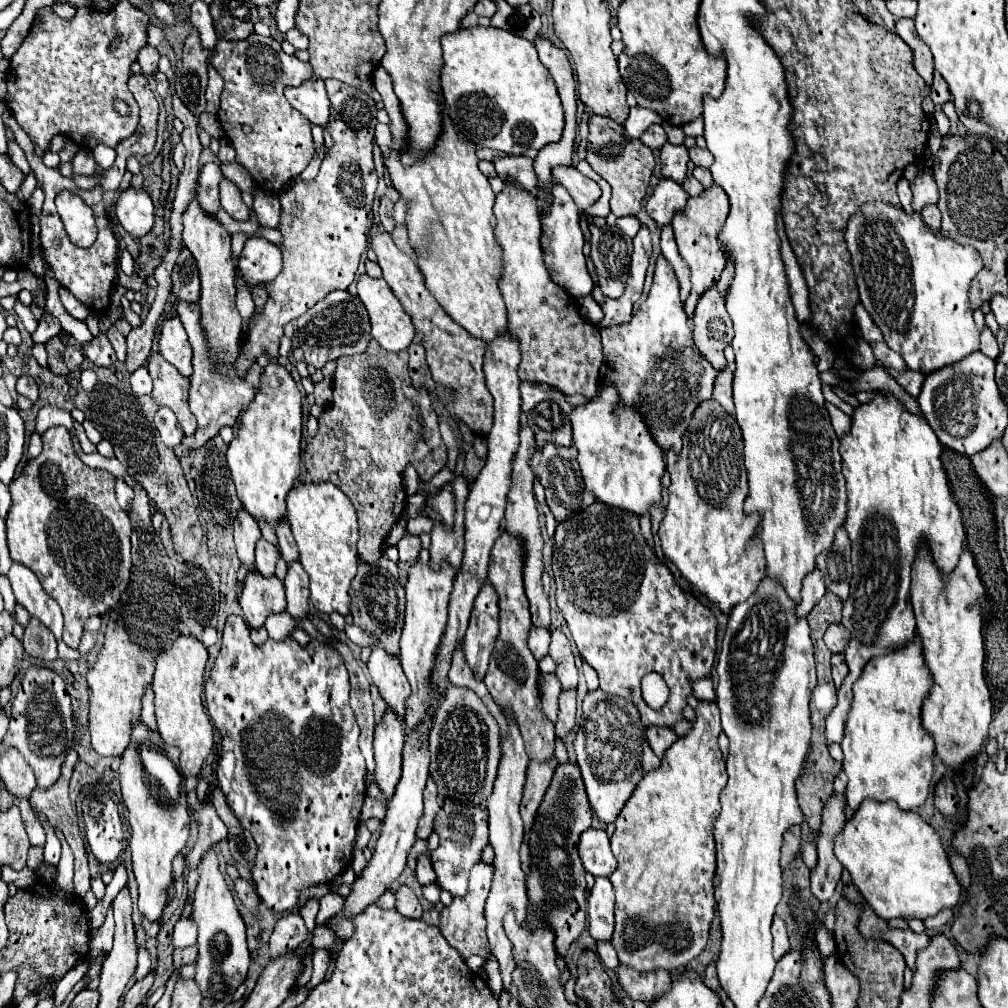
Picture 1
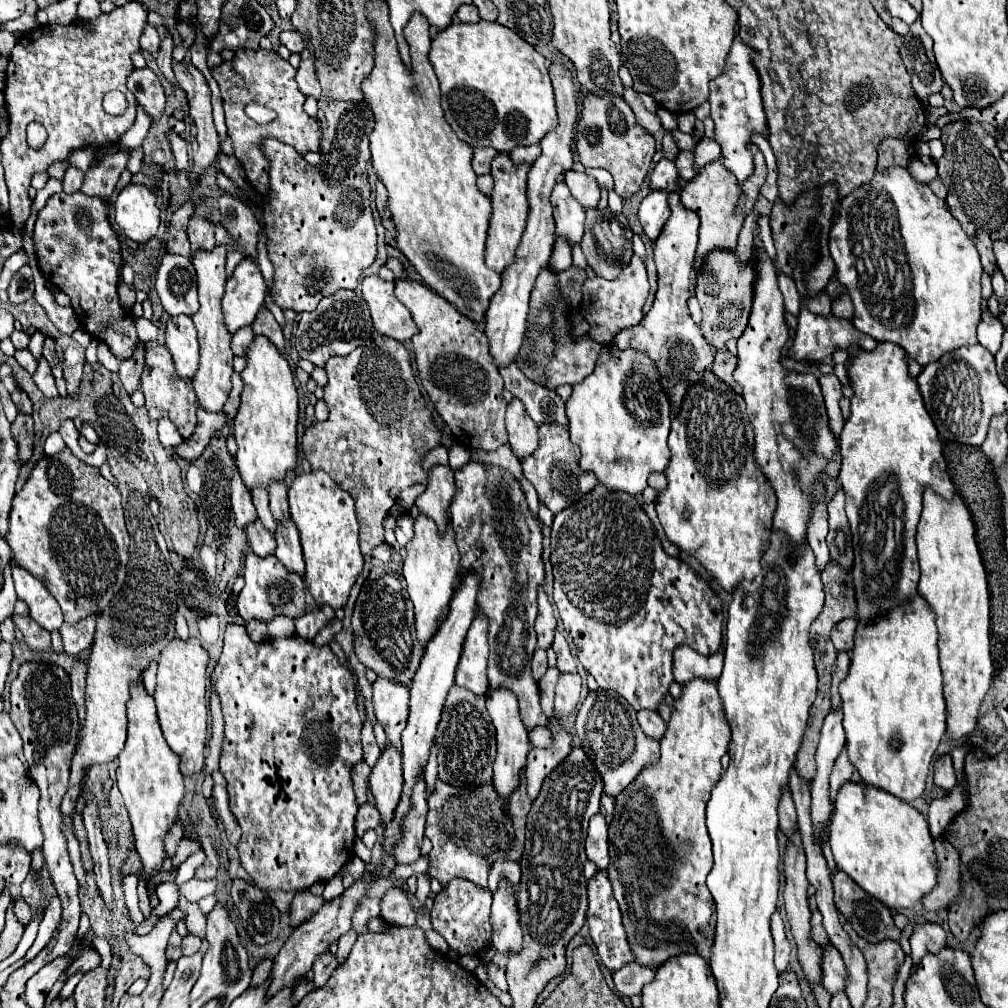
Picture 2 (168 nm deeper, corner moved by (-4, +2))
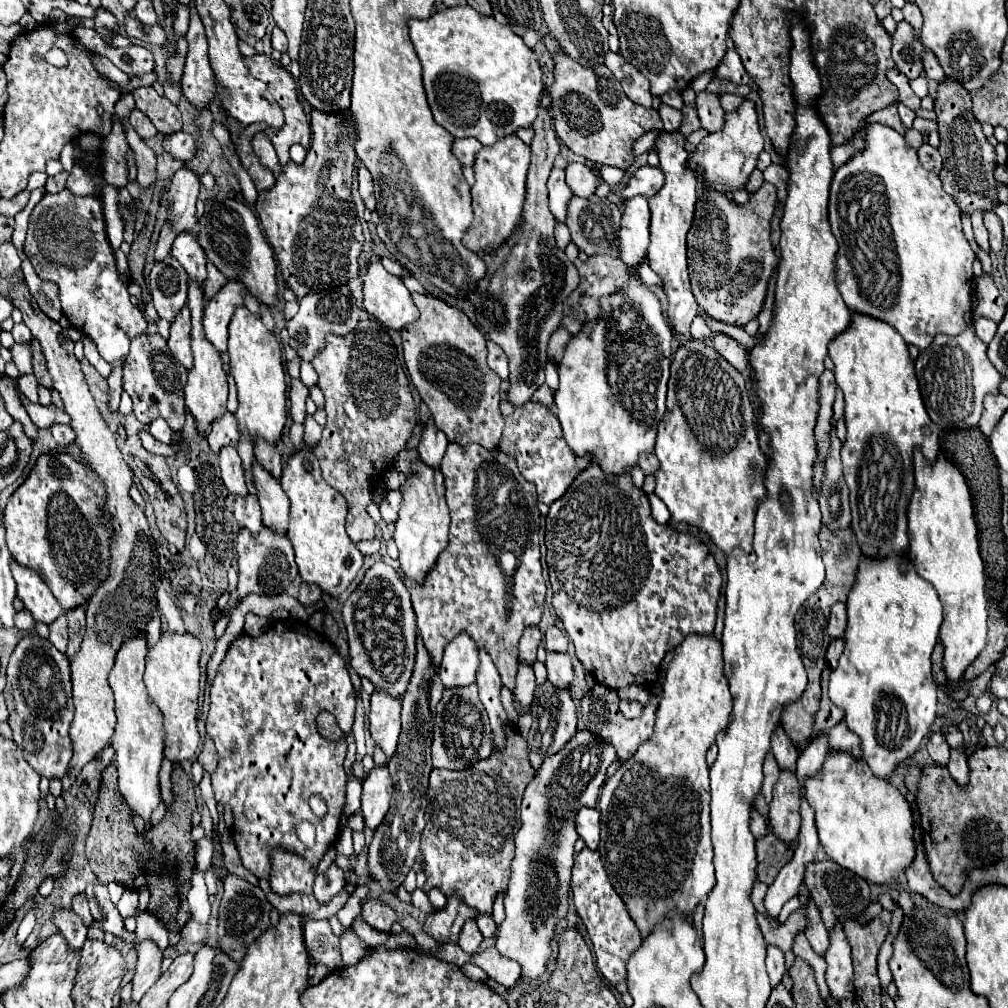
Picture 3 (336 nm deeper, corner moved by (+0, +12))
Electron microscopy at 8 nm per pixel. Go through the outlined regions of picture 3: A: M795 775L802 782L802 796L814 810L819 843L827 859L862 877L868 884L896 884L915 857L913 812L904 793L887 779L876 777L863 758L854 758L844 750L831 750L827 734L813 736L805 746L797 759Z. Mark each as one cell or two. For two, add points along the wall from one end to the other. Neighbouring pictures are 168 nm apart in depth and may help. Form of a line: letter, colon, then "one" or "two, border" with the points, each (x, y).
A: two, border (829, 748), (826, 751), (826, 757), (821, 767), (802, 782)

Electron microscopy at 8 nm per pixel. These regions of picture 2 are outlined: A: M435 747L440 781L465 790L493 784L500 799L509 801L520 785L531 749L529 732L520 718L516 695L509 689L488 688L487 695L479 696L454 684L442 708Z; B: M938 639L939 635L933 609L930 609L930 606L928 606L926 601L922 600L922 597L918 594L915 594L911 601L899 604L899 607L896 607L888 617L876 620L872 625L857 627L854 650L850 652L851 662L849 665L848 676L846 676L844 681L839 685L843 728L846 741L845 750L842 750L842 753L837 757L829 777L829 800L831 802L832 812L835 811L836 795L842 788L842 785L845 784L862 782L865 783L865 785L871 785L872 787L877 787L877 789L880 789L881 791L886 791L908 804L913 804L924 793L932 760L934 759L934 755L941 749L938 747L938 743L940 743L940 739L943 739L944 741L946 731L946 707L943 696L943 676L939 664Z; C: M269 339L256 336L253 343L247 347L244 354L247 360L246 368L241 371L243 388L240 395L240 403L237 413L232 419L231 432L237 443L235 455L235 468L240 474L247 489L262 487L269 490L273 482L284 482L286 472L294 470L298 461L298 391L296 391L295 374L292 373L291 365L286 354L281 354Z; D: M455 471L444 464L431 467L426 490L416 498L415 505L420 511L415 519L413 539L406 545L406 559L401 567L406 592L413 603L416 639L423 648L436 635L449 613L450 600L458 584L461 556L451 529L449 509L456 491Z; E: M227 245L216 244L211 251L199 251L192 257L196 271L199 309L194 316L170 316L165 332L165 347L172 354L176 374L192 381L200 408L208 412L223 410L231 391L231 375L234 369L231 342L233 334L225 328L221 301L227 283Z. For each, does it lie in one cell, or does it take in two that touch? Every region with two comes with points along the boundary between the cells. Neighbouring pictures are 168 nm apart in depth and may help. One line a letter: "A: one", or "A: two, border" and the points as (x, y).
A: two, border (485, 695), (485, 709), (494, 727), (496, 741), (491, 783)
B: two, border (845, 749), (852, 765), (861, 781)
C: one
D: two, border (419, 515), (427, 516), (439, 533), (444, 533), (450, 528)
E: two, border (191, 316), (198, 344), (198, 366), (191, 380)

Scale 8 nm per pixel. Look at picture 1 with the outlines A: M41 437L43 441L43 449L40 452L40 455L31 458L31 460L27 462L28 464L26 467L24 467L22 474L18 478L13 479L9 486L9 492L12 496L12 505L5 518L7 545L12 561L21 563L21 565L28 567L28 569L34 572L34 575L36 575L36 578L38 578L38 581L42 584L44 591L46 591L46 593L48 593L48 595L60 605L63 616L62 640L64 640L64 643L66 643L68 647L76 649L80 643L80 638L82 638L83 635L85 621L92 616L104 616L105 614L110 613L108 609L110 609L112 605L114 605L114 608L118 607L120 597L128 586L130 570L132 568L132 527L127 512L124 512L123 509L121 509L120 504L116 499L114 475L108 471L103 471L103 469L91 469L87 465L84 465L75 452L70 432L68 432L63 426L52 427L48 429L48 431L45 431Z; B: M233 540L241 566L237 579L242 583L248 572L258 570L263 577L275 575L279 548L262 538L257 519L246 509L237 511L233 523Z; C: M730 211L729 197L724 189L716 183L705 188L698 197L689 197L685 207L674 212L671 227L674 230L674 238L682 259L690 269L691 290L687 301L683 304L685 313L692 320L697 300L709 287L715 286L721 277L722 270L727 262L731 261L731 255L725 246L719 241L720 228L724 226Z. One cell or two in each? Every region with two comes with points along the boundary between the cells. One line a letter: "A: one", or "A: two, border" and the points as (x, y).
A: one
B: two, border (261, 538), (254, 546), (255, 569)
C: one

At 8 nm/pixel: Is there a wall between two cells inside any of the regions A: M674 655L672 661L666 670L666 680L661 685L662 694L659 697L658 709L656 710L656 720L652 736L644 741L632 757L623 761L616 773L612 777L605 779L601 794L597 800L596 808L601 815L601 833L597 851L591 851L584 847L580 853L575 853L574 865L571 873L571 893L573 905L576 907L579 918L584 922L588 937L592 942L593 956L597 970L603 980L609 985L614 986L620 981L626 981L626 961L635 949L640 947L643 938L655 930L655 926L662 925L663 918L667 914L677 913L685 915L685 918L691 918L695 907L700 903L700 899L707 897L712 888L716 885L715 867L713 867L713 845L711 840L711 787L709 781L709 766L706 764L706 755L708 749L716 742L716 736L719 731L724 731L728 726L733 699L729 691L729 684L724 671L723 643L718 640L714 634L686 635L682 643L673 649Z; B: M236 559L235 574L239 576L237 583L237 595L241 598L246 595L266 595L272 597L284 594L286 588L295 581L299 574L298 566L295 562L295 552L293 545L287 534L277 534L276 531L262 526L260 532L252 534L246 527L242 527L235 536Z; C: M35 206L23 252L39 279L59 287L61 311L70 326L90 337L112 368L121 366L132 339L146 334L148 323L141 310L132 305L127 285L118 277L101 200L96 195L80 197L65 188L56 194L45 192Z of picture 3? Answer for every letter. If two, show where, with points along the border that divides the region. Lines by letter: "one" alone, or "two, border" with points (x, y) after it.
A: two, border (597, 850), (615, 892), (623, 901), (627, 913), (642, 938)
B: one
C: one

